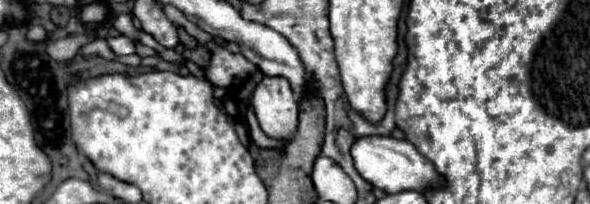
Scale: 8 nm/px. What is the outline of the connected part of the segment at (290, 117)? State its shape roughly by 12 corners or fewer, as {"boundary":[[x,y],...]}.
{"boundary":[[286,78],[256,86],[252,106],[266,136],[286,140],[298,102]]}

